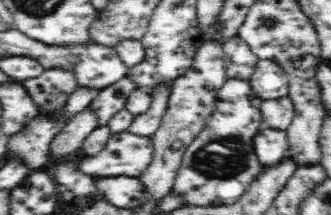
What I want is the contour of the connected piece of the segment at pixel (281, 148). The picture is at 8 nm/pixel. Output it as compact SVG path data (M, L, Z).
M264 126L253 136L253 145L263 165L275 165L289 154L289 140L283 129L271 129Z

